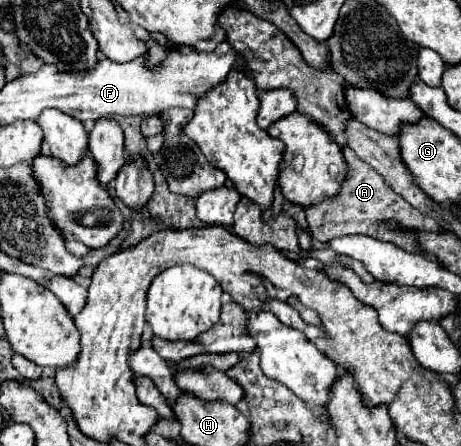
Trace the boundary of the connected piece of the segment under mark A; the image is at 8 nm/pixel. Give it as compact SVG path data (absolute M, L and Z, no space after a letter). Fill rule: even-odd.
M345 147L343 155L345 155L347 165L349 165L349 171L347 171L349 175L343 181L339 195L335 195L335 199L327 199L319 205L311 205L305 209L307 223L309 223L313 237L321 243L327 243L327 241L331 241L335 237L343 237L343 235L369 235L369 237L375 237L379 241L397 243L407 253L423 253L411 231L439 233L441 227L437 225L437 221L423 215L421 211L415 211L403 197L395 195L395 191L391 191L391 187L387 187L385 179L379 177L379 173L369 163L363 163L355 155L355 151ZM385 221L397 221L401 231L385 227L383 225Z

